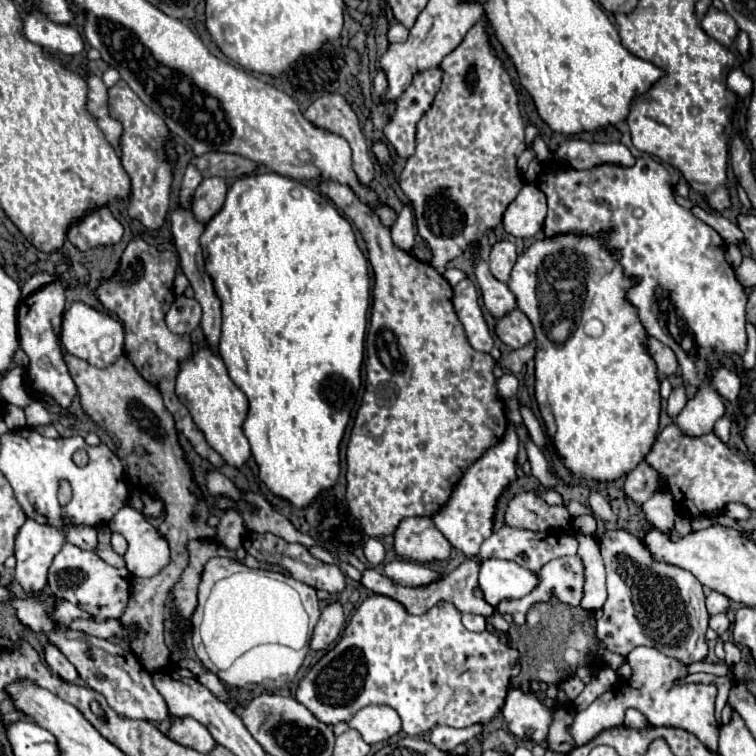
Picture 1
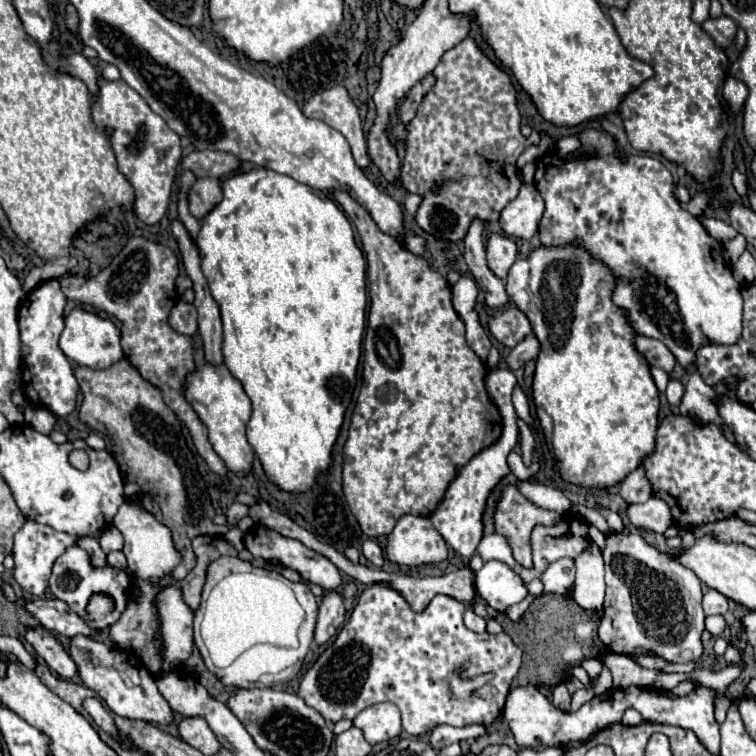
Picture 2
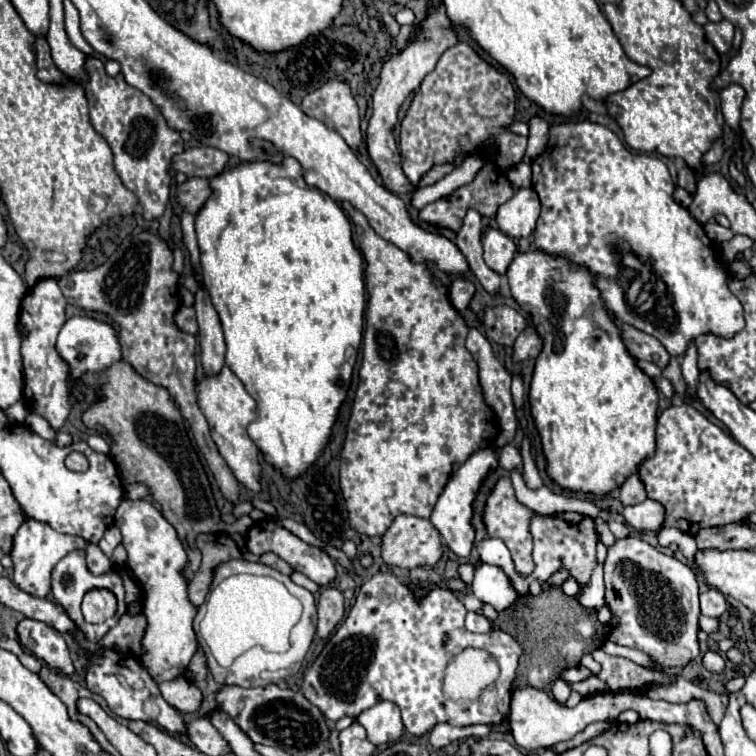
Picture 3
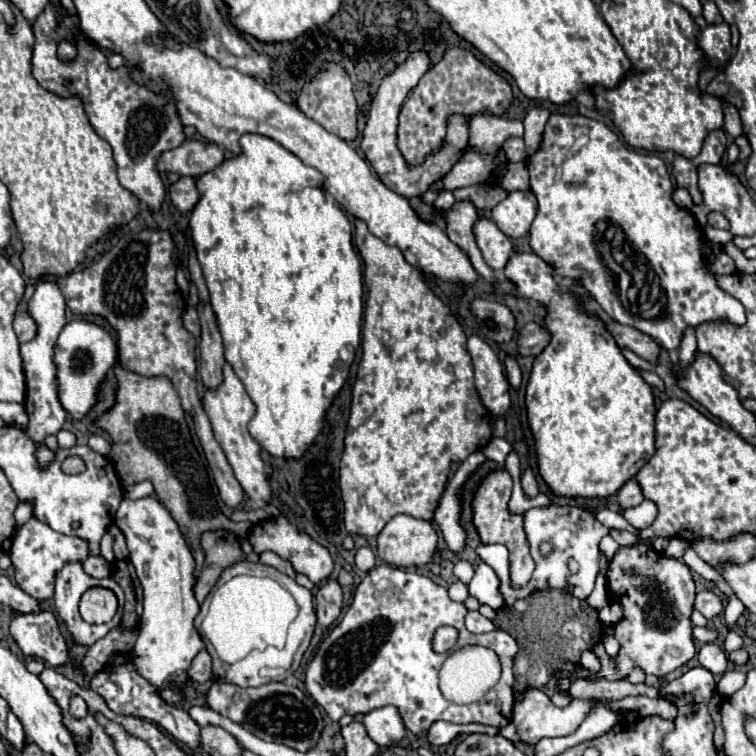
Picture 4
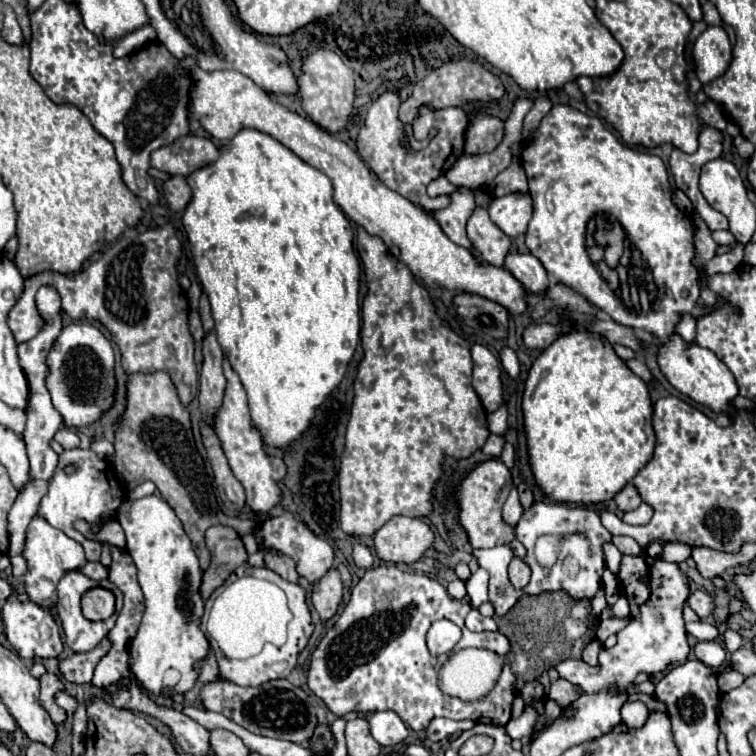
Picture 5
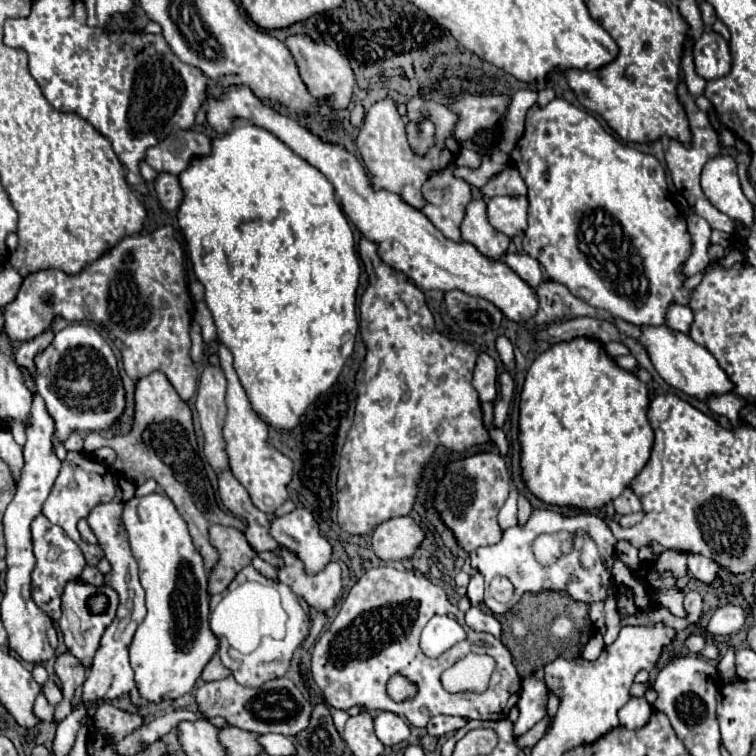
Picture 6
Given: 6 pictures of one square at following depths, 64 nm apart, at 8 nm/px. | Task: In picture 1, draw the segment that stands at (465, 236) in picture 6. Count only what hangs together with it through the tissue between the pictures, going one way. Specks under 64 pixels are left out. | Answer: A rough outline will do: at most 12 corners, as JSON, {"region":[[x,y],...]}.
{"region":[[508,240],[492,244],[490,272],[508,282],[516,246]]}

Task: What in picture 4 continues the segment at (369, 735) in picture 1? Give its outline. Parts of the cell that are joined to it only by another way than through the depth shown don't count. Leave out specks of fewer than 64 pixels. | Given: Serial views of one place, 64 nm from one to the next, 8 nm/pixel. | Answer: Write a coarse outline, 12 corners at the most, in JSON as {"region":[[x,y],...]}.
{"region":[[392,706],[364,714],[368,736],[394,746],[406,734]]}

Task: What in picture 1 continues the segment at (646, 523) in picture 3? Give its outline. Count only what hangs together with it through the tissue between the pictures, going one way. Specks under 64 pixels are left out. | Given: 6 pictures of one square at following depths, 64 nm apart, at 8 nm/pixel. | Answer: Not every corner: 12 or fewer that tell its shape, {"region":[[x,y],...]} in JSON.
{"region":[[656,492],[642,506],[644,520],[660,532],[674,528],[668,492]]}

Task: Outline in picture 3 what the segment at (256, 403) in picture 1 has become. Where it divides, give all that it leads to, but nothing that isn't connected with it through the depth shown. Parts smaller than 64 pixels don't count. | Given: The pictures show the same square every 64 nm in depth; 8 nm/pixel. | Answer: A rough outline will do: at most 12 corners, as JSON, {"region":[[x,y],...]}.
{"region":[[292,156],[196,214],[248,434],[324,450],[364,326],[344,210]]}

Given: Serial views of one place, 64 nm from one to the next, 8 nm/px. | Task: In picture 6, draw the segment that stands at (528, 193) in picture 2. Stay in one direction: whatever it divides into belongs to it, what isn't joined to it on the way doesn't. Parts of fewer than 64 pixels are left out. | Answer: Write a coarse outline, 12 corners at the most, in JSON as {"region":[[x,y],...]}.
{"region":[[492,196],[490,224],[510,238],[524,232],[526,196]]}

